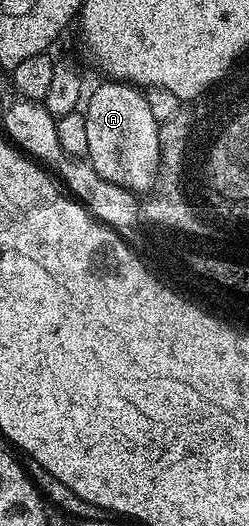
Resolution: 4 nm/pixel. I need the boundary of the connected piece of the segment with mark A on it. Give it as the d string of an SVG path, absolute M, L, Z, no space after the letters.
M103 82L95 93L85 100L85 138L89 141L86 159L105 178L105 182L113 182L117 186L127 188L136 194L150 193L155 184L155 175L159 168L159 127L160 123L153 121L150 111L141 92L128 83Z

